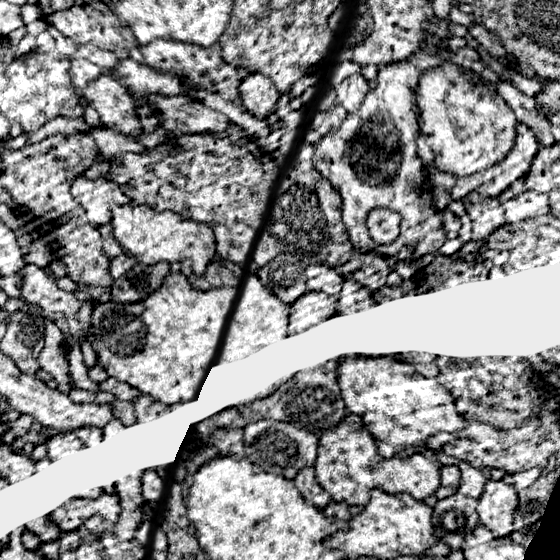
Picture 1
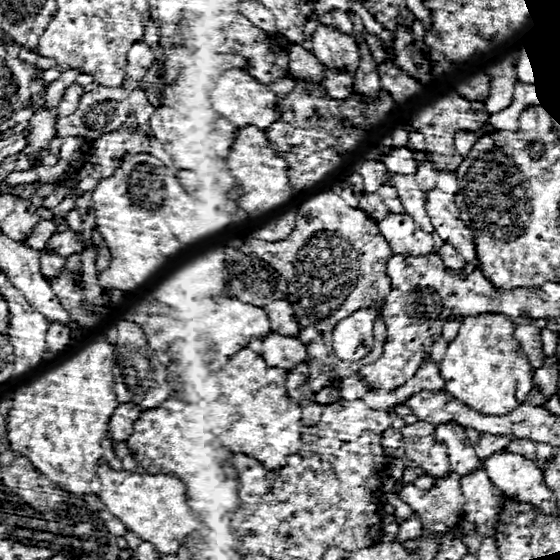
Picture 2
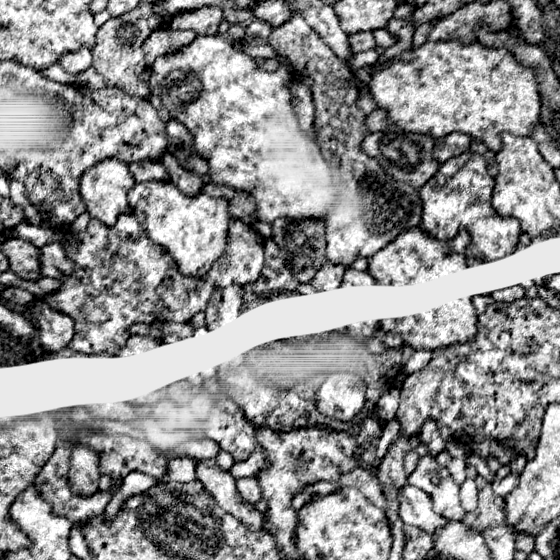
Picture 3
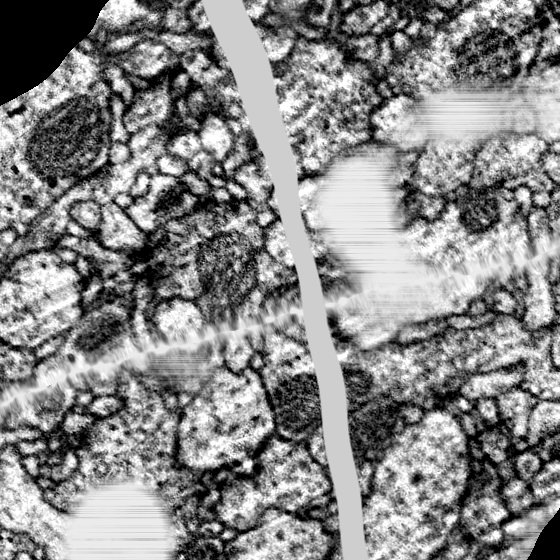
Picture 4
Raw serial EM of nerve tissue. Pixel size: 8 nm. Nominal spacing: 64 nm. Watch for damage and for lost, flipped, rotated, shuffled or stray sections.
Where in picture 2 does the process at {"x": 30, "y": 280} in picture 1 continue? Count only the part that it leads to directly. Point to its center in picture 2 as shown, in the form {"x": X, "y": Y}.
{"x": 109, "y": 149}

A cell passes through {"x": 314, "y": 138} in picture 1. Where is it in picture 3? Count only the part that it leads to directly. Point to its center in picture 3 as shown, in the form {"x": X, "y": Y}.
{"x": 227, "y": 426}

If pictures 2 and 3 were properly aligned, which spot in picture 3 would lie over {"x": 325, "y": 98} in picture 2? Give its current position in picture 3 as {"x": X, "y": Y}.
{"x": 81, "y": 257}

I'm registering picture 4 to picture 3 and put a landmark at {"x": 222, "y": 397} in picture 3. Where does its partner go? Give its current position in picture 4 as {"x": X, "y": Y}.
{"x": 191, "y": 202}

